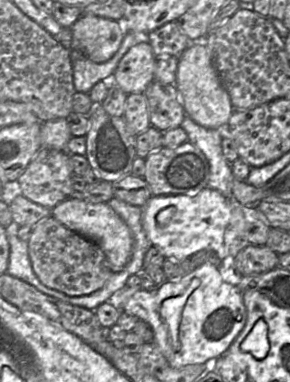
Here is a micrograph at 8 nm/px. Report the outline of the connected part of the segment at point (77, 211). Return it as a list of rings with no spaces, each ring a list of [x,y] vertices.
[[[68,198],[51,210],[51,216],[65,227],[96,243],[104,252],[112,272],[120,272],[132,255],[133,236],[120,216],[107,203],[90,203]]]

